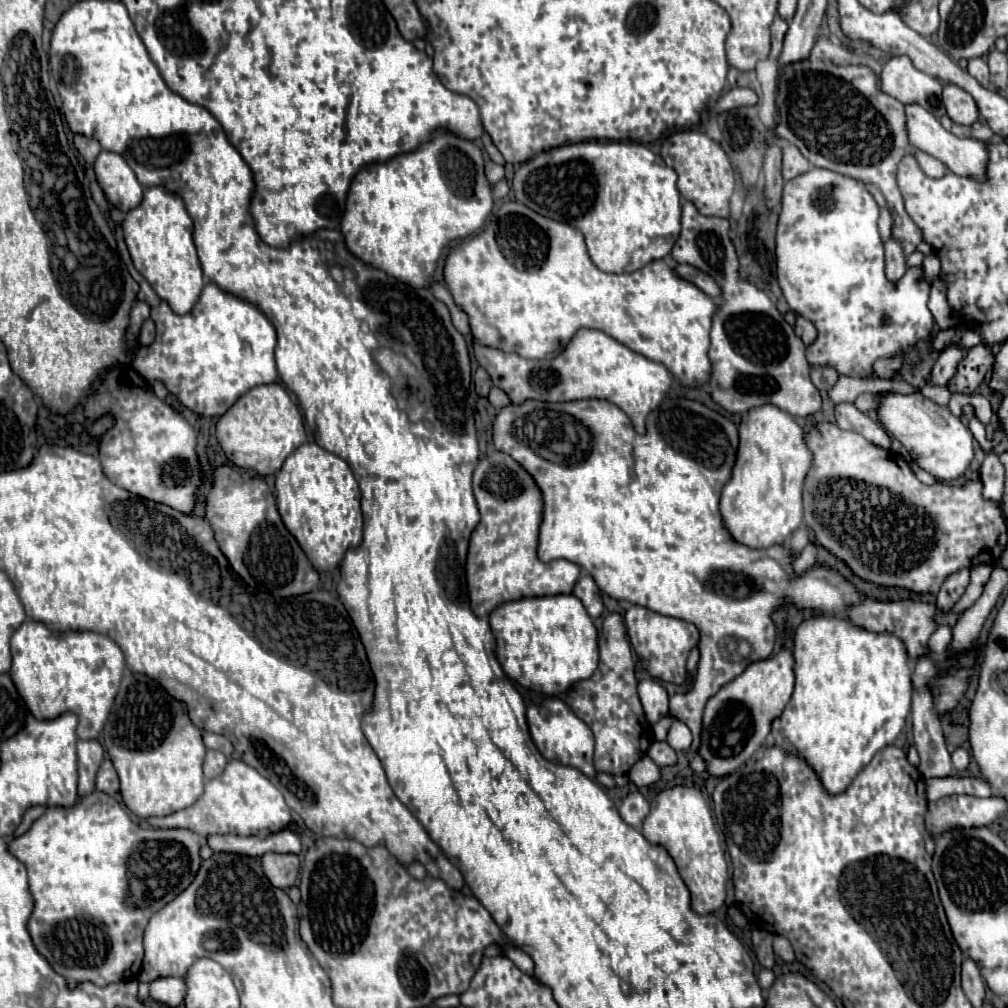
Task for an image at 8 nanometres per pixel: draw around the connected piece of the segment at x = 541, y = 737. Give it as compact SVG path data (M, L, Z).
M547 698L541 704L529 706L527 722L529 722L531 738L537 744L537 748L541 750L541 754L545 754L545 758L549 758L551 762L557 762L557 764L573 766L573 768L585 772L591 778L595 776L595 768L593 768L593 732L589 730L589 726L581 718L577 718L571 712L571 708L561 698Z

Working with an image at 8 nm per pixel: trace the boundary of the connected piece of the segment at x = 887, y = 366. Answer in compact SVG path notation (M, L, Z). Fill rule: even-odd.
M897 356L897 358L891 358L891 360L887 360L887 358L881 358L881 360L877 360L875 362L875 374L879 376L879 378L893 378L899 370L901 370L901 362L903 362L903 358L901 356Z

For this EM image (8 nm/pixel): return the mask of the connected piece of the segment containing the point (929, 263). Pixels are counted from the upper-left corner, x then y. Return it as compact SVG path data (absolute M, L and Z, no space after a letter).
M929 254L929 258L925 258L923 262L923 270L925 270L925 278L929 282L933 282L941 270L941 262L939 262L939 256L937 254Z

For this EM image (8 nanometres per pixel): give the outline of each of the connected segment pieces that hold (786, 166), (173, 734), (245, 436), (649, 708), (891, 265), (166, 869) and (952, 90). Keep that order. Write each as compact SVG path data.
M787 144L783 148L783 154L785 154L785 158L783 158L783 178L785 180L791 180L791 178L795 178L799 174L805 174L805 172L809 172L813 168L813 164L793 144Z
M125 672L113 710L103 728L103 744L119 774L123 802L135 816L167 816L177 810L189 808L203 794L205 778L201 766L205 758L205 744L201 738L201 730L189 720L185 704L169 696L159 682L151 680L145 674Z
M261 384L245 392L217 422L217 440L225 456L239 468L253 468L259 474L275 474L285 458L305 442L305 428L299 408L291 402L281 384Z
M647 678L637 684L637 690L649 724L657 724L663 716L669 714L669 696L661 682Z
M893 236L885 242L885 264L887 264L887 274L893 280L901 278L907 270L907 258L903 254L903 246Z
M93 792L85 798L81 798L73 808L65 810L65 808L49 808L33 826L29 832L25 832L23 836L15 838L9 844L11 854L15 854L27 868L29 874L29 886L31 886L31 894L35 898L35 910L31 914L29 920L29 932L33 938L33 944L37 946L37 950L51 962L53 970L57 970L61 976L67 978L69 986L77 986L79 982L93 982L97 986L107 986L111 982L119 982L119 980L129 980L129 978L137 978L139 970L141 970L141 962L143 962L143 930L149 922L149 918L161 910L167 902L171 902L175 896L179 896L195 878L199 866L201 866L201 856L199 850L203 846L203 838L197 836L191 830L159 830L159 828L141 828L139 822L133 822L133 818L127 814L127 810L109 794L105 792Z
M947 84L943 90L943 102L949 118L959 126L971 126L979 118L977 104L969 92L955 84Z

